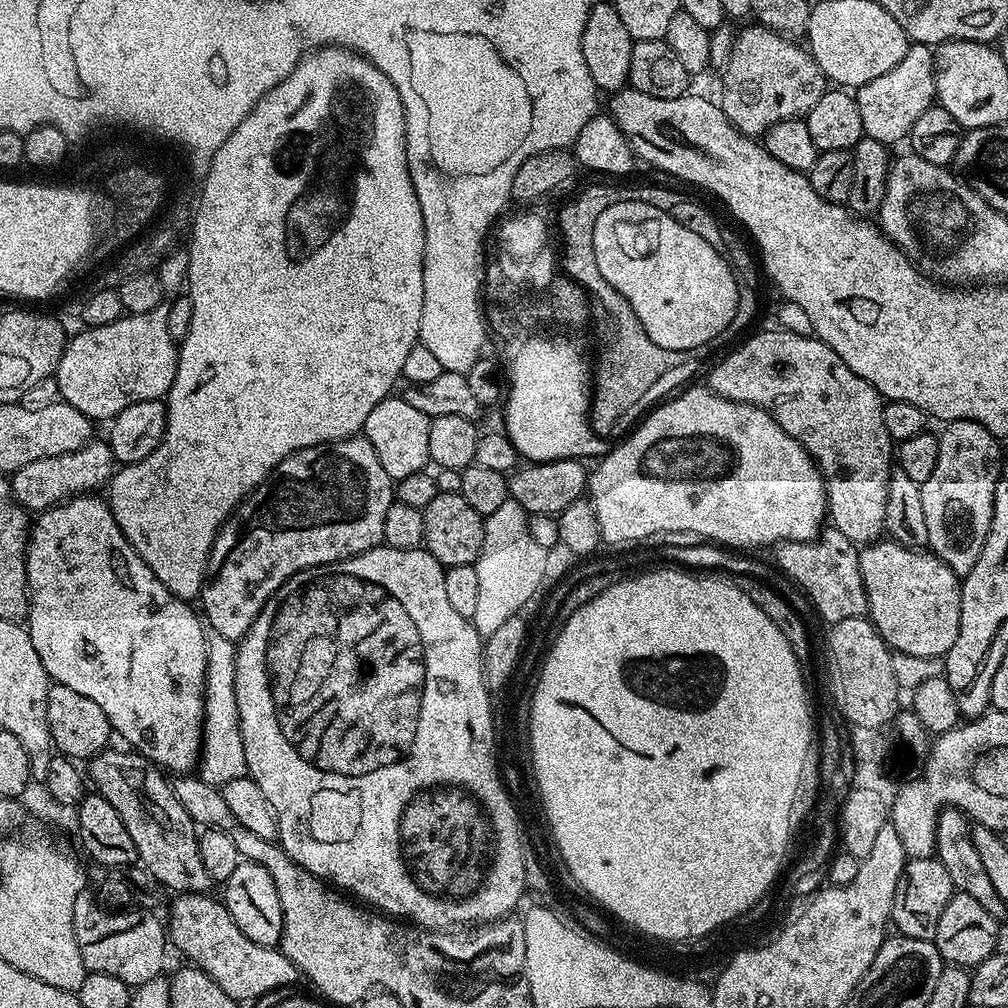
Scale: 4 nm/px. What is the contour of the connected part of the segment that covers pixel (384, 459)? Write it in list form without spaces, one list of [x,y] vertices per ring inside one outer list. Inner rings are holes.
[[[399,395],[388,396],[378,402],[374,410],[370,410],[370,418],[366,418],[362,435],[369,440],[388,479],[393,482],[423,472],[429,467],[430,417],[417,407],[410,406],[410,402]]]

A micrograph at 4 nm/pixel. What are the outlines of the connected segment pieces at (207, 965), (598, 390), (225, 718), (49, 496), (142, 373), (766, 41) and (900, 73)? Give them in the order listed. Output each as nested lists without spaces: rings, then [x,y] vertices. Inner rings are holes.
[[[185,892],[177,895],[172,909],[166,916],[166,936],[185,956],[185,961],[201,968],[230,998],[237,1002],[256,1000],[267,992],[275,990],[279,984],[292,984],[298,980],[296,968],[287,960],[279,947],[263,948],[261,944],[250,942],[242,930],[230,918],[228,907],[212,894],[203,892]]]
[[[588,188],[581,194],[580,200],[572,200],[568,208],[560,212],[560,236],[564,239],[564,260],[562,268],[567,275],[588,293],[589,297],[600,307],[600,361],[595,361],[594,378],[596,386],[591,393],[590,419],[592,428],[605,438],[619,437],[625,430],[631,429],[645,415],[648,402],[648,391],[667,374],[671,368],[690,360],[689,353],[666,350],[658,346],[658,342],[650,342],[650,334],[642,330],[642,322],[638,322],[638,314],[614,290],[614,286],[604,282],[604,275],[596,271],[595,263],[589,262],[588,253],[592,252],[592,227],[598,222],[598,214],[602,214],[606,197],[600,188]],[[575,252],[586,252],[575,254]],[[588,260],[588,264],[586,263]],[[623,428],[625,428],[623,430]]]
[[[209,631],[207,637],[208,665],[206,666],[206,682],[204,683],[204,743],[198,765],[198,775],[207,784],[223,786],[230,779],[228,768],[236,768],[232,770],[246,769],[246,750],[242,750],[242,734],[240,733],[240,719],[238,718],[238,698],[234,692],[237,645],[233,641],[222,638],[222,634],[217,632]]]
[[[93,438],[86,446],[70,454],[54,458],[38,458],[30,466],[22,466],[11,473],[12,494],[21,508],[32,514],[39,514],[45,508],[52,508],[77,494],[88,494],[96,487],[107,485],[114,471],[114,461],[110,446],[103,439]]]
[[[161,306],[146,314],[125,314],[110,322],[110,326],[85,327],[84,332],[78,333],[73,340],[71,337],[65,343],[64,353],[54,373],[56,388],[60,391],[59,399],[74,406],[74,410],[82,410],[82,414],[89,416],[93,422],[108,422],[134,402],[167,397],[180,357],[178,342],[170,330],[166,330],[167,313],[167,307]]]
[[[753,23],[753,28],[744,28],[735,33],[732,50],[728,53],[728,59],[723,65],[724,89],[718,95],[720,109],[726,114],[729,122],[743,136],[759,137],[767,132],[770,126],[774,126],[783,120],[795,120],[803,117],[822,98],[826,90],[826,81],[822,70],[814,62],[811,52],[807,47],[796,45],[795,39],[780,35],[779,32],[765,28],[763,24]]]
[[[909,43],[902,62],[886,74],[878,74],[861,88],[855,89],[858,102],[858,114],[862,114],[862,126],[865,136],[878,142],[895,146],[899,140],[909,139],[914,122],[936,100],[936,57],[933,49],[926,44]]]

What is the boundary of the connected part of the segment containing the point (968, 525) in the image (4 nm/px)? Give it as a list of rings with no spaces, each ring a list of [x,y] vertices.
[[[949,420],[943,425],[943,428],[944,433],[939,433],[938,436],[938,462],[934,465],[934,474],[930,474],[930,478],[926,478],[926,482],[920,485],[922,506],[926,517],[928,548],[939,560],[946,562],[946,566],[950,566],[950,570],[954,570],[956,576],[963,578],[970,574],[970,570],[974,570],[974,562],[978,562],[978,554],[982,554],[982,546],[986,546],[986,534],[990,534],[990,518],[994,514],[994,486],[998,486],[1002,463],[1002,457],[1000,457],[1001,441],[994,434],[990,434],[990,430],[986,430],[986,426],[973,420]]]

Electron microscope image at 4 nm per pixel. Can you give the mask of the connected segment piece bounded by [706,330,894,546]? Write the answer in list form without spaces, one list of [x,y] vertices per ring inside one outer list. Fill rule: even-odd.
[[[783,330],[775,331],[760,332],[757,336],[750,337],[745,344],[738,345],[709,374],[708,380],[706,380],[707,387],[711,388],[712,391],[719,394],[722,398],[730,398],[734,402],[742,402],[743,404],[753,404],[770,413],[778,422],[778,426],[782,426],[782,430],[786,434],[793,436],[812,455],[812,459],[820,467],[820,472],[824,475],[824,489],[828,495],[828,510],[826,516],[830,521],[831,527],[838,529],[842,534],[846,534],[846,538],[850,538],[850,542],[854,545],[867,546],[874,544],[885,535],[886,494],[888,493],[890,474],[894,467],[894,442],[886,430],[886,422],[882,422],[885,401],[882,399],[877,388],[870,386],[870,382],[866,382],[866,378],[858,378],[858,374],[854,374],[854,370],[850,370],[850,366],[846,366],[846,362],[842,362],[842,358],[838,358],[838,354],[834,354],[834,350],[830,350],[830,346],[826,346],[815,335],[803,336],[802,334],[794,334],[793,332]]]

